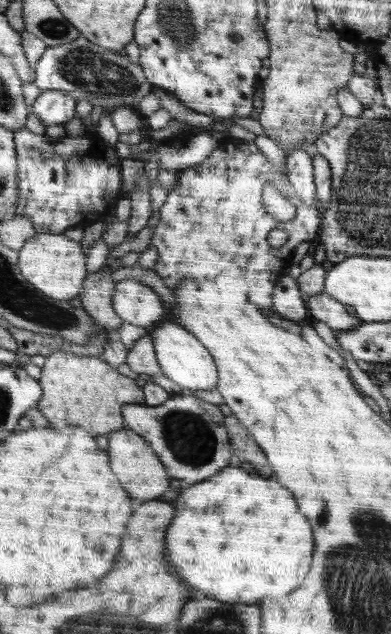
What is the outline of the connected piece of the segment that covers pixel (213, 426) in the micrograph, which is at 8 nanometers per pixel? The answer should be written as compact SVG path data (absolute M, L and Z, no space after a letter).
M177 395L156 406L125 405L123 415L124 426L144 436L164 463L169 477L180 479L184 486L212 478L229 465L232 445L229 445L226 416L217 405L194 395Z

